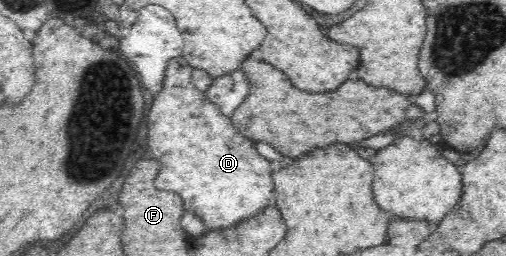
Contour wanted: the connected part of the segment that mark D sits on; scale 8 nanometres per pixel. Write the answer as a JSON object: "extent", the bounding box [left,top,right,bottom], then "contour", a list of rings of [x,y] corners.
{"extent":[147,55,273,230],"contour":[[[183,55],[172,58],[167,65],[163,90],[157,93],[153,101],[147,126],[149,126],[149,154],[153,160],[161,164],[159,176],[156,176],[154,185],[159,190],[177,192],[183,202],[185,210],[201,217],[208,230],[232,227],[241,221],[254,217],[266,206],[273,204],[273,180],[271,180],[271,166],[269,162],[257,154],[255,142],[245,138],[233,126],[232,120],[213,104],[206,93],[197,89],[191,83],[193,67]]]}

